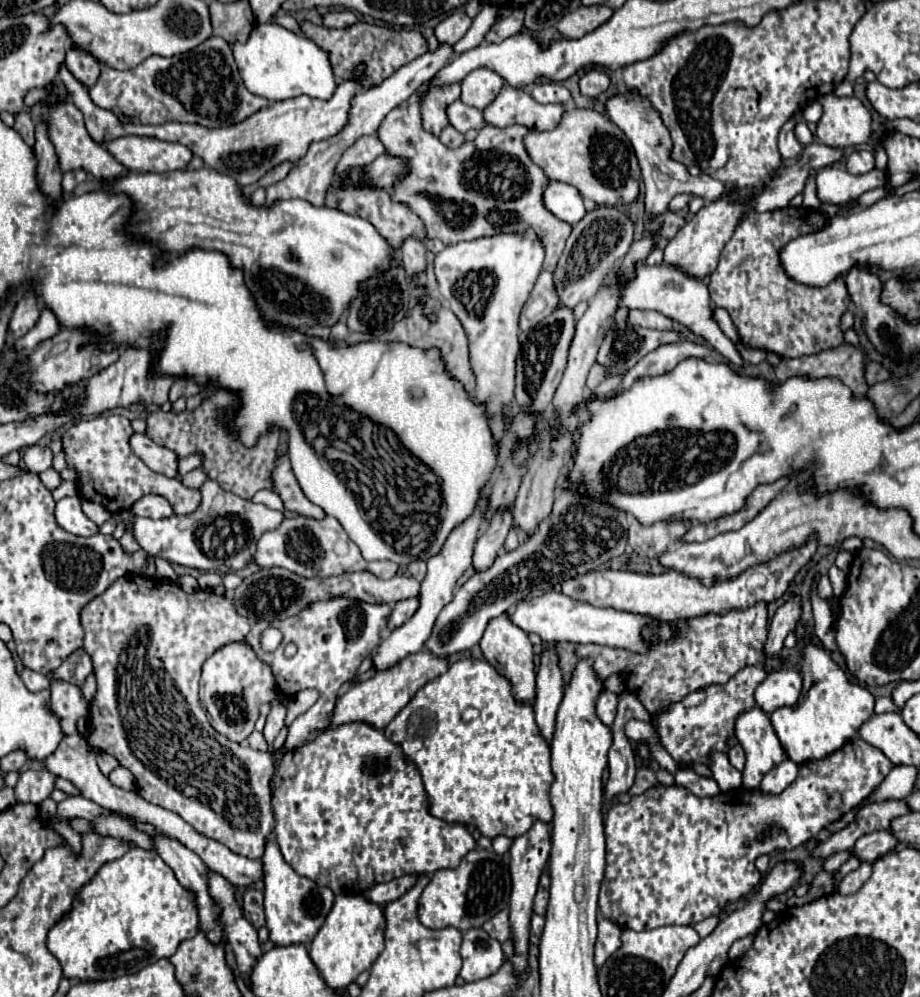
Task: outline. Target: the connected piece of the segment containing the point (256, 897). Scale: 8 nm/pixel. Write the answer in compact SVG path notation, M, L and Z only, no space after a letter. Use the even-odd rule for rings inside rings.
M247 889L243 893L243 901L241 901L241 907L243 907L243 913L245 913L245 919L255 927L263 927L265 925L265 913L263 913L263 893L257 891L257 889Z

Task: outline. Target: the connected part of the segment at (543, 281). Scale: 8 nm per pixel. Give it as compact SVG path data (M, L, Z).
M541 271L539 279L521 311L521 329L529 329L529 327L537 325L541 319L547 317L547 309L551 315L557 307L559 307L559 295L555 291L553 273Z

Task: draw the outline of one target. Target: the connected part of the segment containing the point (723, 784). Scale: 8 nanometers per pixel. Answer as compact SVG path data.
M725 753L713 755L709 767L711 767L713 777L715 777L715 781L717 781L717 785L719 785L721 791L729 791L729 789L741 787L741 771L737 771L737 769L729 763L729 759L727 759Z

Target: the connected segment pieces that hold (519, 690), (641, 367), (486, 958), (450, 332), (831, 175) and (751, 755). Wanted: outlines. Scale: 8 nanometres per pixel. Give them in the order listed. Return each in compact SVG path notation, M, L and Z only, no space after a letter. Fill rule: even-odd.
M507 611L487 623L487 629L485 629L479 645L481 645L485 659L489 663L493 663L493 667L497 667L501 671L501 675L509 675L509 679L513 679L513 693L517 695L517 699L525 699L525 701L533 703L533 691L535 691L535 687L533 687L533 683L535 683L533 645L531 645L527 633L509 619Z
M681 341L681 345L659 345L651 353L647 353L641 361L637 361L635 367L631 367L621 383L621 387L629 387L637 375L663 375L665 371L671 371L681 359L687 359L689 355L699 359L709 359L711 349L705 343L693 343L693 341Z
M469 929L463 933L461 943L461 977L465 981L479 981L493 975L505 961L501 943L491 939L483 929Z
M427 297L425 303L417 303L409 315L405 315L401 321L397 321L391 329L391 337L389 341L399 341L399 343L409 343L413 347L439 347L441 355L445 359L445 367L449 371L449 375L453 375L455 379L459 379L465 389L469 393L475 391L475 375L473 369L469 365L469 349L467 349L467 335L463 325L459 323L459 319L455 317L455 313L445 307L439 299L435 297ZM433 313L435 321L429 321L427 315Z
M841 165L827 167L817 173L817 197L821 203L833 203L841 205L851 199L857 199L865 191L885 187L887 185L887 173L881 169L873 169L865 175L851 175Z
M759 707L737 717L735 737L747 755L743 769L743 787L755 789L765 773L769 773L787 757L785 749L775 735L769 715L765 715Z

